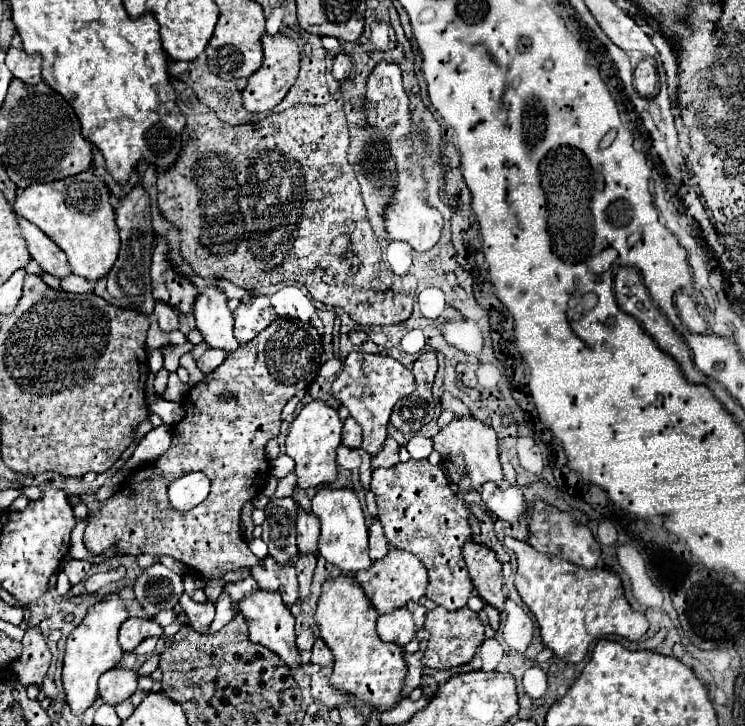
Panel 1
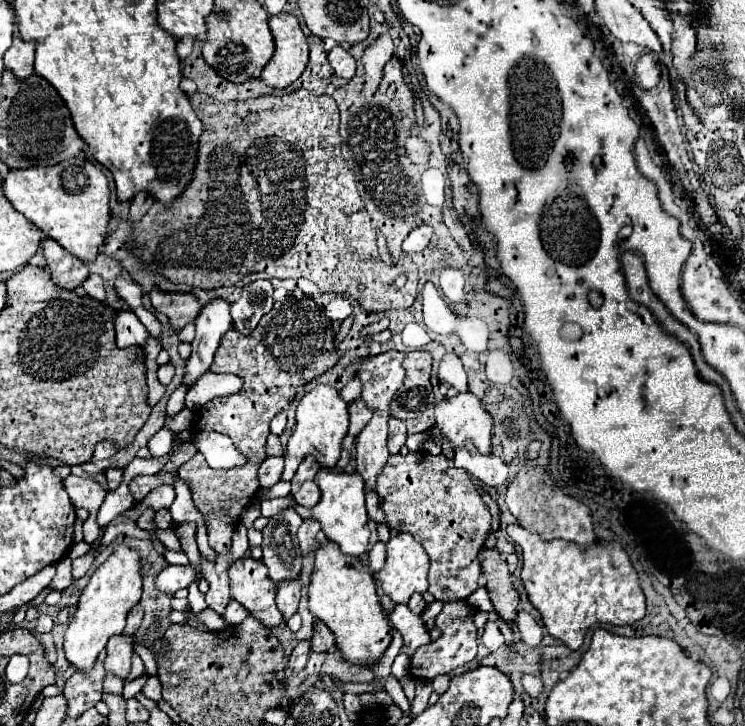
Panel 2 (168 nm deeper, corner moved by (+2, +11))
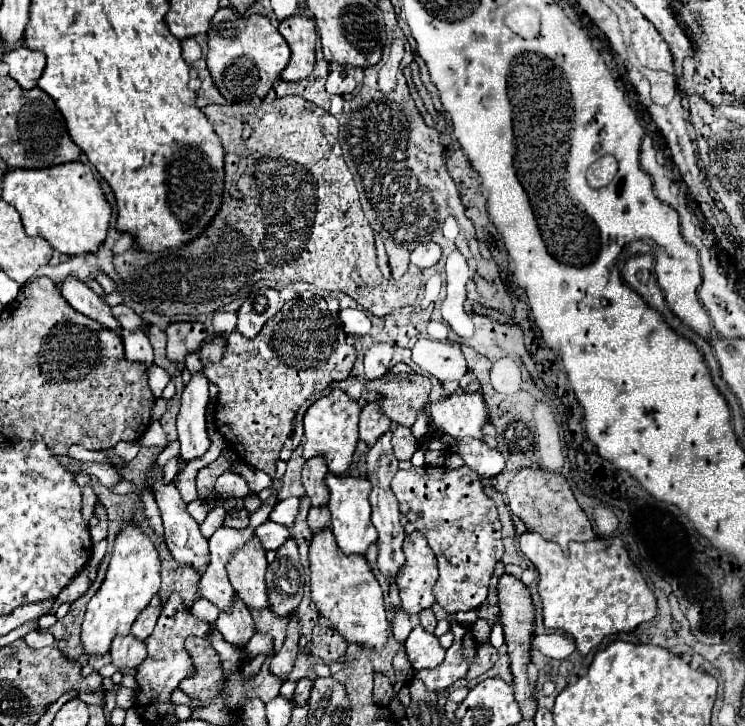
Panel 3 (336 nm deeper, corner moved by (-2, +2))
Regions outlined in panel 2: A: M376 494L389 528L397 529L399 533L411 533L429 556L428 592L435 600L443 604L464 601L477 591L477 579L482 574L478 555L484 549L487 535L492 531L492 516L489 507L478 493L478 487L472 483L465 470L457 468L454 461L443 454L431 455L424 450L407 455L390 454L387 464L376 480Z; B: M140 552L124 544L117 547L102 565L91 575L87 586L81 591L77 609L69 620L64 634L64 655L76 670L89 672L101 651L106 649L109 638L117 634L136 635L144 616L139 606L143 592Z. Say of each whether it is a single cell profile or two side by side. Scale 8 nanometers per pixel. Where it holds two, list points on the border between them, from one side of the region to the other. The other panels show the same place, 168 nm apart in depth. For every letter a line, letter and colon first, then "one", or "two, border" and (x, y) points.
A: one
B: two, border (137, 604), (126, 614), (123, 633)

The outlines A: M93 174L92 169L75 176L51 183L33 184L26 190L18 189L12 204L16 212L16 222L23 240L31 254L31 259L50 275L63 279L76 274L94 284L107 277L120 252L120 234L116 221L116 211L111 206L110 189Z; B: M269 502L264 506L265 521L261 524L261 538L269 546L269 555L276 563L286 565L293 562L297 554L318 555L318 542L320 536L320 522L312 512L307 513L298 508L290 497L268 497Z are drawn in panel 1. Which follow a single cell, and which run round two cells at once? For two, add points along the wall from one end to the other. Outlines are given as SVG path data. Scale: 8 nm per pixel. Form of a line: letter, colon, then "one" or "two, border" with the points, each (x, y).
A: two, border (16, 214), (18, 213), (36, 225), (65, 254), (71, 273)
B: two, border (298, 508), (295, 520), (295, 547), (298, 553)

